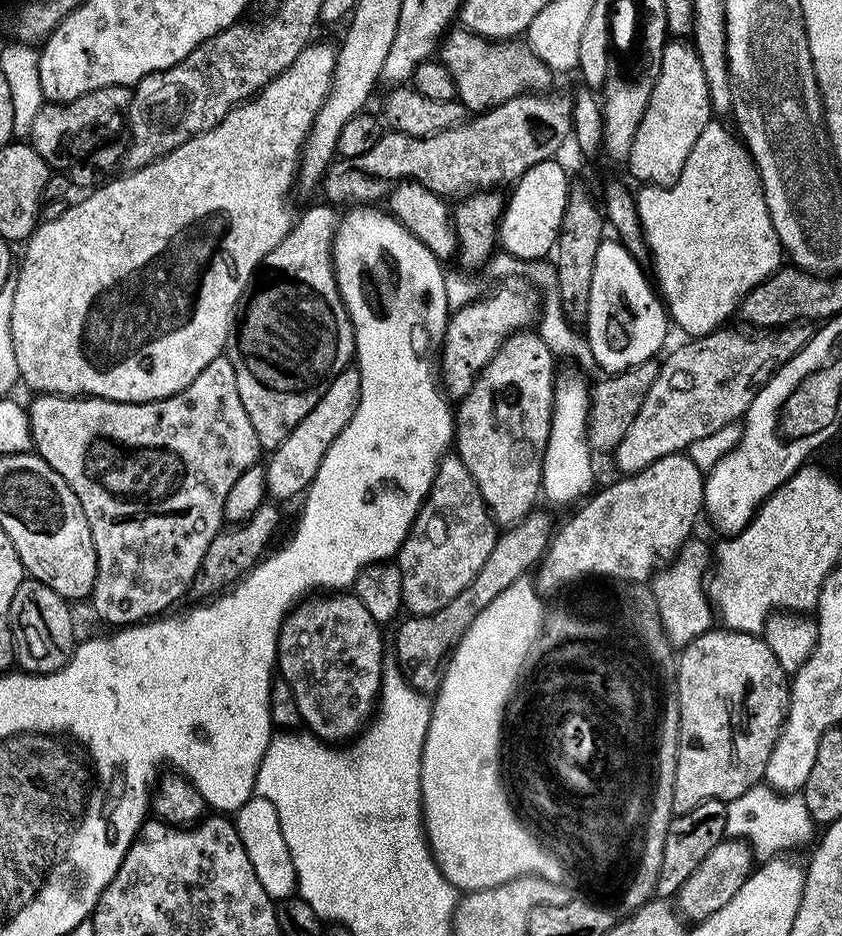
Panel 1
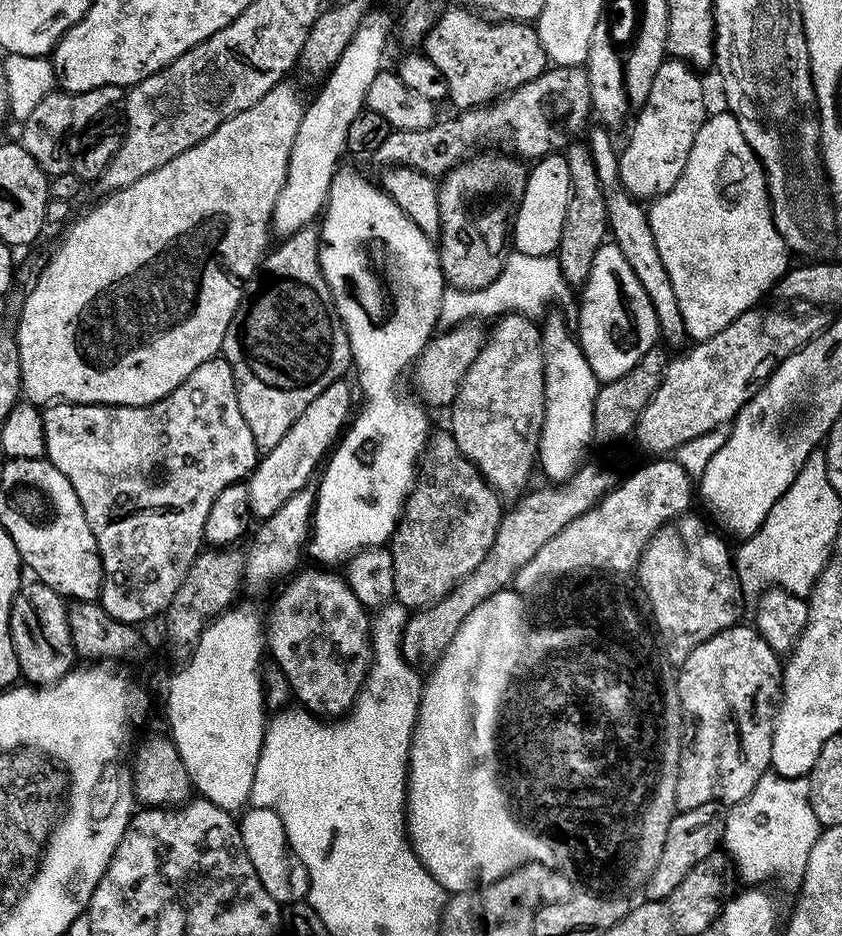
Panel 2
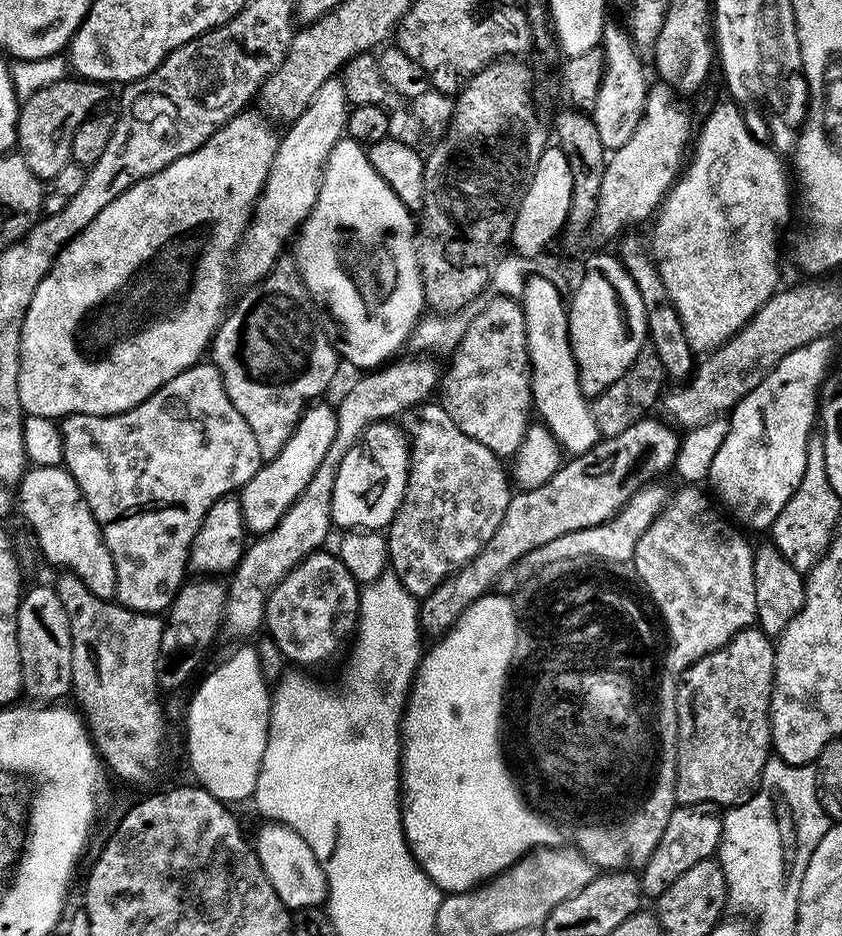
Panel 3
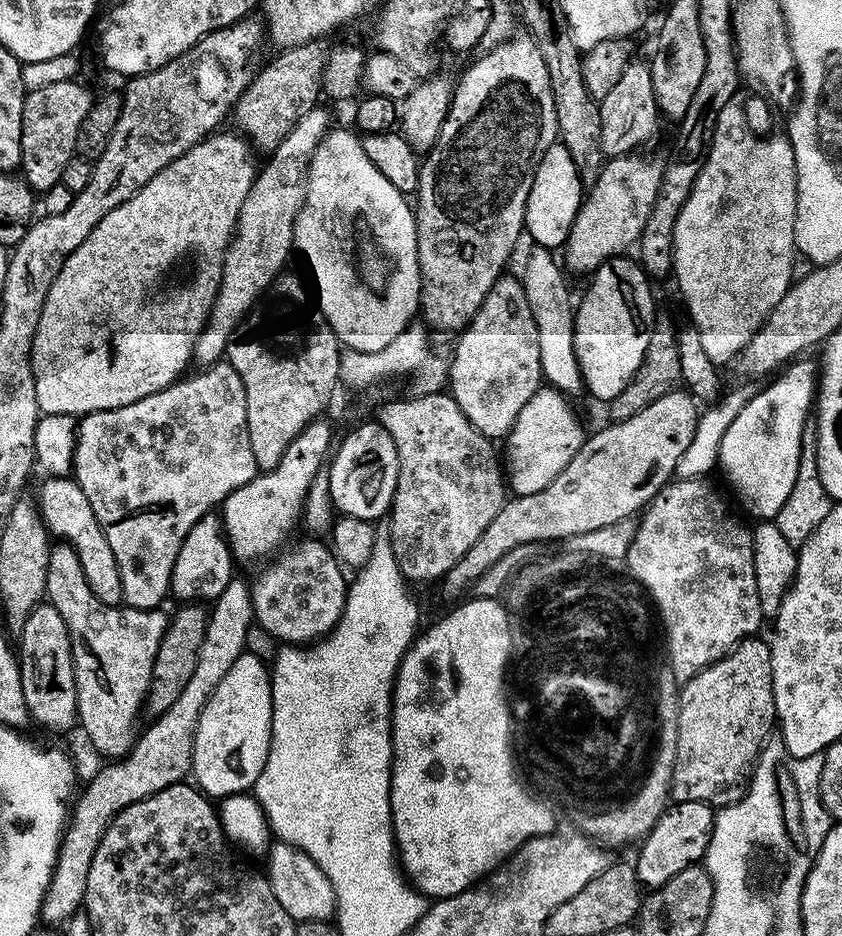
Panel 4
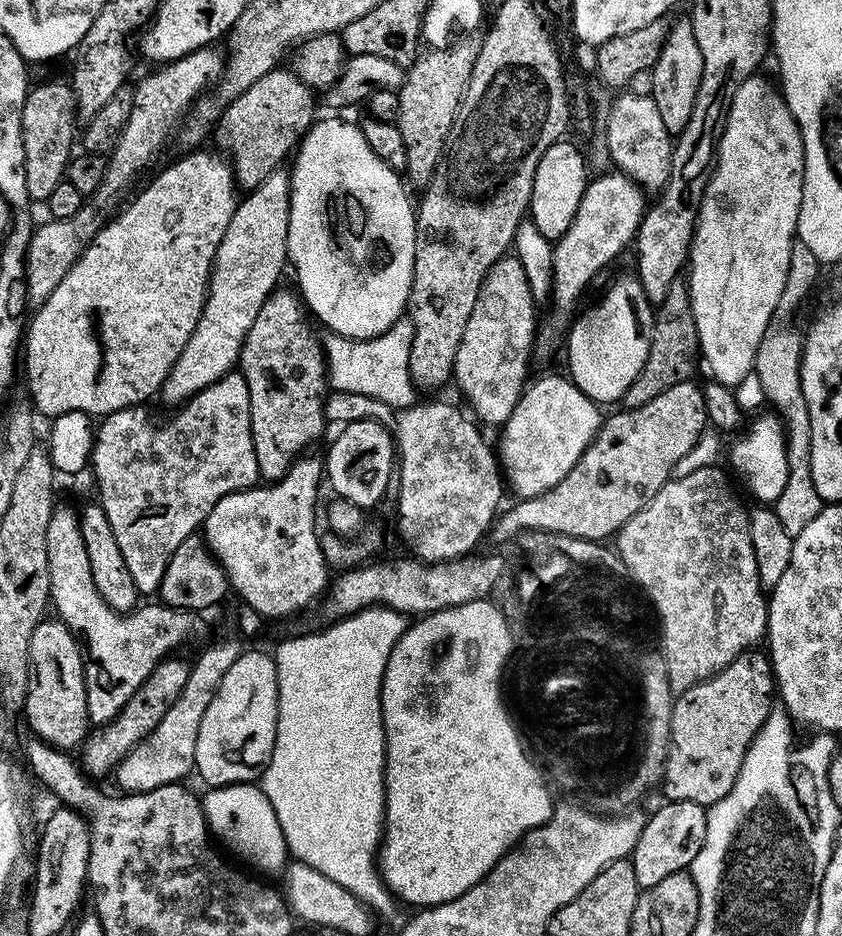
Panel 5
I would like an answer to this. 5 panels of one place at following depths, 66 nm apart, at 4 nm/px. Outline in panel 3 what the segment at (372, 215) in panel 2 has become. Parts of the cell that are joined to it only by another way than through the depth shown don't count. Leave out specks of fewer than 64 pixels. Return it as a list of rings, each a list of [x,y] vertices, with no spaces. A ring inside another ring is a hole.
[[[341,138],[334,146],[334,150],[330,150],[328,161],[324,164],[318,198],[314,202],[310,214],[304,220],[298,233],[298,241],[300,240],[300,254],[302,256],[300,260],[305,273],[305,280],[310,288],[319,293],[328,311],[331,312],[332,319],[336,321],[339,331],[342,333],[343,343],[346,345],[347,363],[349,360],[350,363],[357,364],[360,370],[375,370],[389,363],[399,353],[396,351],[403,344],[407,345],[409,343],[417,322],[425,315],[426,295],[424,292],[425,277],[422,267],[422,252],[421,249],[420,252],[416,249],[415,236],[418,236],[418,228],[417,225],[416,228],[412,225],[412,220],[414,220],[413,213],[409,212],[407,206],[394,194],[394,190],[390,190],[390,186],[386,186],[386,182],[382,182],[382,178],[370,166],[365,145],[359,144],[357,140]],[[395,423],[371,424],[342,458],[332,494],[332,522],[337,529],[384,530],[400,509],[408,481],[409,447],[407,435],[392,424]]]

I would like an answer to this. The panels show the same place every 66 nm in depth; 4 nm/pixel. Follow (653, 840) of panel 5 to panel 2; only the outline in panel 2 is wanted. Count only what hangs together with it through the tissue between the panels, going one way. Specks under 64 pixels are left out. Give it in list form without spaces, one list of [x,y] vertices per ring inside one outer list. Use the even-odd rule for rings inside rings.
[[[706,802],[706,806],[694,806],[694,810],[677,811],[673,821],[670,822],[658,866],[643,886],[644,900],[667,901],[668,896],[674,894],[678,882],[682,882],[682,878],[686,878],[686,874],[690,874],[690,870],[694,870],[694,866],[702,862],[702,858],[706,858],[721,847],[725,815],[725,805],[714,802]]]

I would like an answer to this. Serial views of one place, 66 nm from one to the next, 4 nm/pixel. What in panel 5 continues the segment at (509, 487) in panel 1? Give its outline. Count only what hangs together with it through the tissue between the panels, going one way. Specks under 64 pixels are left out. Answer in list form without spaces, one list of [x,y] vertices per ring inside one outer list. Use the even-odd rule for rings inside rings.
[[[509,254],[494,262],[482,282],[470,322],[466,322],[466,334],[462,334],[454,369],[454,384],[468,399],[471,415],[481,425],[503,426],[525,392],[524,379],[528,376],[528,363],[534,360],[538,331],[536,308],[538,301],[532,297],[526,270],[522,270],[519,258]]]

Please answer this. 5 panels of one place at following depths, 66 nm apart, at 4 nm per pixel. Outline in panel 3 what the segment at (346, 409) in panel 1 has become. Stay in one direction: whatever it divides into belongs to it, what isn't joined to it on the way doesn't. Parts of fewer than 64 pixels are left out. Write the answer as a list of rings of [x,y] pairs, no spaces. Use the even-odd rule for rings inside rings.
[[[313,402],[308,405],[308,409],[300,416],[298,426],[290,434],[286,446],[278,450],[274,459],[261,463],[254,478],[250,478],[250,482],[246,482],[243,488],[239,489],[238,499],[242,508],[242,518],[249,533],[269,532],[271,528],[278,526],[282,514],[290,510],[298,494],[306,490],[314,470],[318,470],[318,465],[321,464],[322,457],[326,455],[326,449],[330,447],[330,442],[334,438],[334,430],[338,430],[335,407],[324,403]]]

